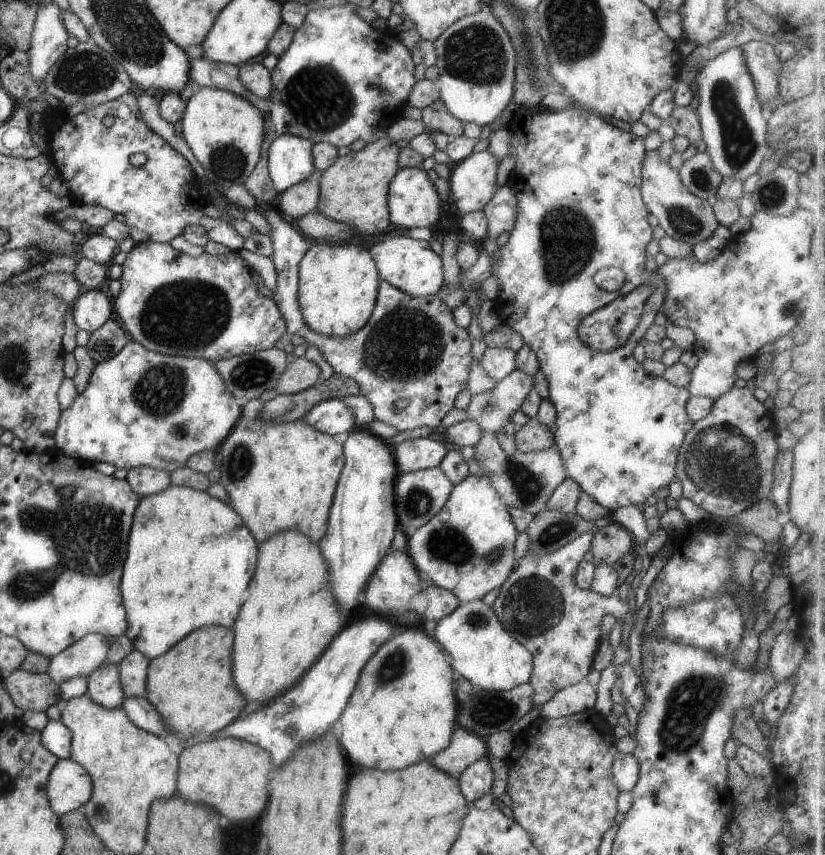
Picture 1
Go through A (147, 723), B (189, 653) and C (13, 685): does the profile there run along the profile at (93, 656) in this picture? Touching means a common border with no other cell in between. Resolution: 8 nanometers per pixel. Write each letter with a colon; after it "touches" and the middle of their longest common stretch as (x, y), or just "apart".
A: apart
B: apart
C: touches (50, 678)

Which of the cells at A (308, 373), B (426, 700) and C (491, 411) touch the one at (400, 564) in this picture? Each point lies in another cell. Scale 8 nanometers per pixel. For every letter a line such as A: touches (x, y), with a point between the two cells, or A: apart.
A: apart
B: touches (409, 625)
C: apart

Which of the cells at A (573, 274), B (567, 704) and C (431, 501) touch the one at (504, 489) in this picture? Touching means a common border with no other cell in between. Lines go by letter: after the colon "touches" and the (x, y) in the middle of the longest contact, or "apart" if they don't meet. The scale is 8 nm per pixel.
A: touches (561, 459)
B: apart
C: apart

